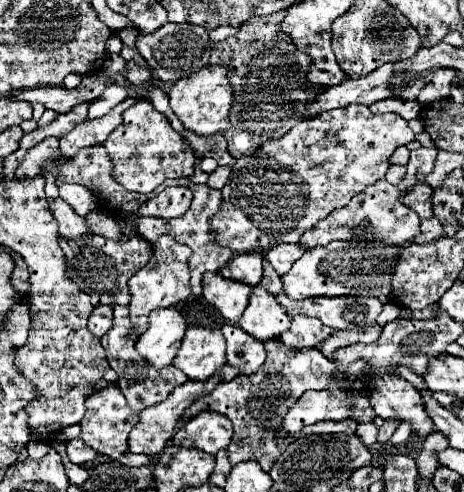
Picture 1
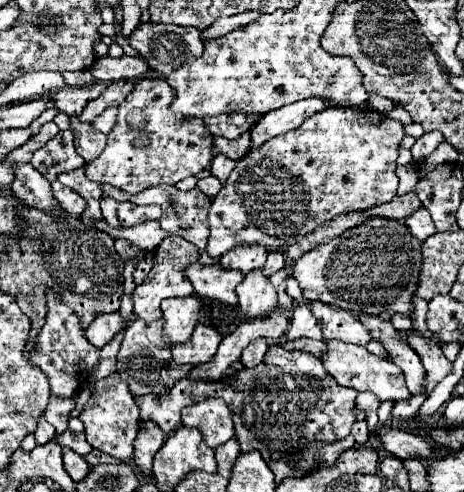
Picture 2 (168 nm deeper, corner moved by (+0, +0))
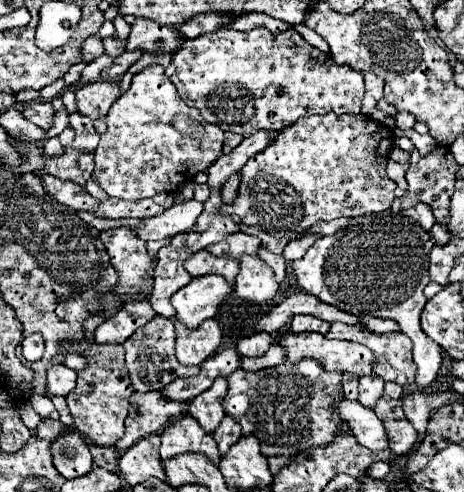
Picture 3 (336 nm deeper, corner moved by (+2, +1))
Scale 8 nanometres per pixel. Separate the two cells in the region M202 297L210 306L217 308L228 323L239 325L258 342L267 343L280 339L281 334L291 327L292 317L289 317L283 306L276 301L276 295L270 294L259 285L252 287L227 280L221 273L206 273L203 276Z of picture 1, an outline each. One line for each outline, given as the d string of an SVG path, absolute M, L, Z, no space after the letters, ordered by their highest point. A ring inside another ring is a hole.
M206 273L203 276L202 297L217 308L228 323L238 322L248 306L252 286L223 278L221 273Z
M258 285L252 287L248 306L238 325L258 342L267 343L280 339L281 334L291 327L291 320L292 317L276 301L276 295Z

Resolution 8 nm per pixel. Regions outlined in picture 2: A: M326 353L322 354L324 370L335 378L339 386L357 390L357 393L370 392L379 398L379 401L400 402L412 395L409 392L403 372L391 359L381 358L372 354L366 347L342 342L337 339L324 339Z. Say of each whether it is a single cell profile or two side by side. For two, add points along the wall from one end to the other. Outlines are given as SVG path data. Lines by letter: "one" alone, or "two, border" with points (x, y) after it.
A: one

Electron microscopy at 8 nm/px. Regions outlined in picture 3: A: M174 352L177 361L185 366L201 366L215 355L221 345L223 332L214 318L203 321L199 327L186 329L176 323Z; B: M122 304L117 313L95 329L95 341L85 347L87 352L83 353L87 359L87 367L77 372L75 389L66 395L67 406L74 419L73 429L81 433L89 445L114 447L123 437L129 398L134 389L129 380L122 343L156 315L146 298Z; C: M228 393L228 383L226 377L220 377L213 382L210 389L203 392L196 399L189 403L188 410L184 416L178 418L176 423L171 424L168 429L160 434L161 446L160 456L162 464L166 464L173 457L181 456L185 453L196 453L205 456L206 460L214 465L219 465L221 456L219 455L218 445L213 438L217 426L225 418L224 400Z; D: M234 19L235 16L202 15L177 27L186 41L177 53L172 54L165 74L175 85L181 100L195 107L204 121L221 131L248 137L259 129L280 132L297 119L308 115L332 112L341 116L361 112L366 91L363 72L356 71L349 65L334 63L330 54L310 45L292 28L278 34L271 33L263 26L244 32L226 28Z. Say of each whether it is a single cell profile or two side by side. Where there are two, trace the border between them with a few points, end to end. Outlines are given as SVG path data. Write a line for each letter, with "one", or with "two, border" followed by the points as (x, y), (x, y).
A: one
B: two, border (94, 343), (115, 343), (121, 345)
C: two, border (185, 415), (191, 416), (203, 429), (211, 434)
D: two, border (224, 27), (205, 32), (186, 40)

